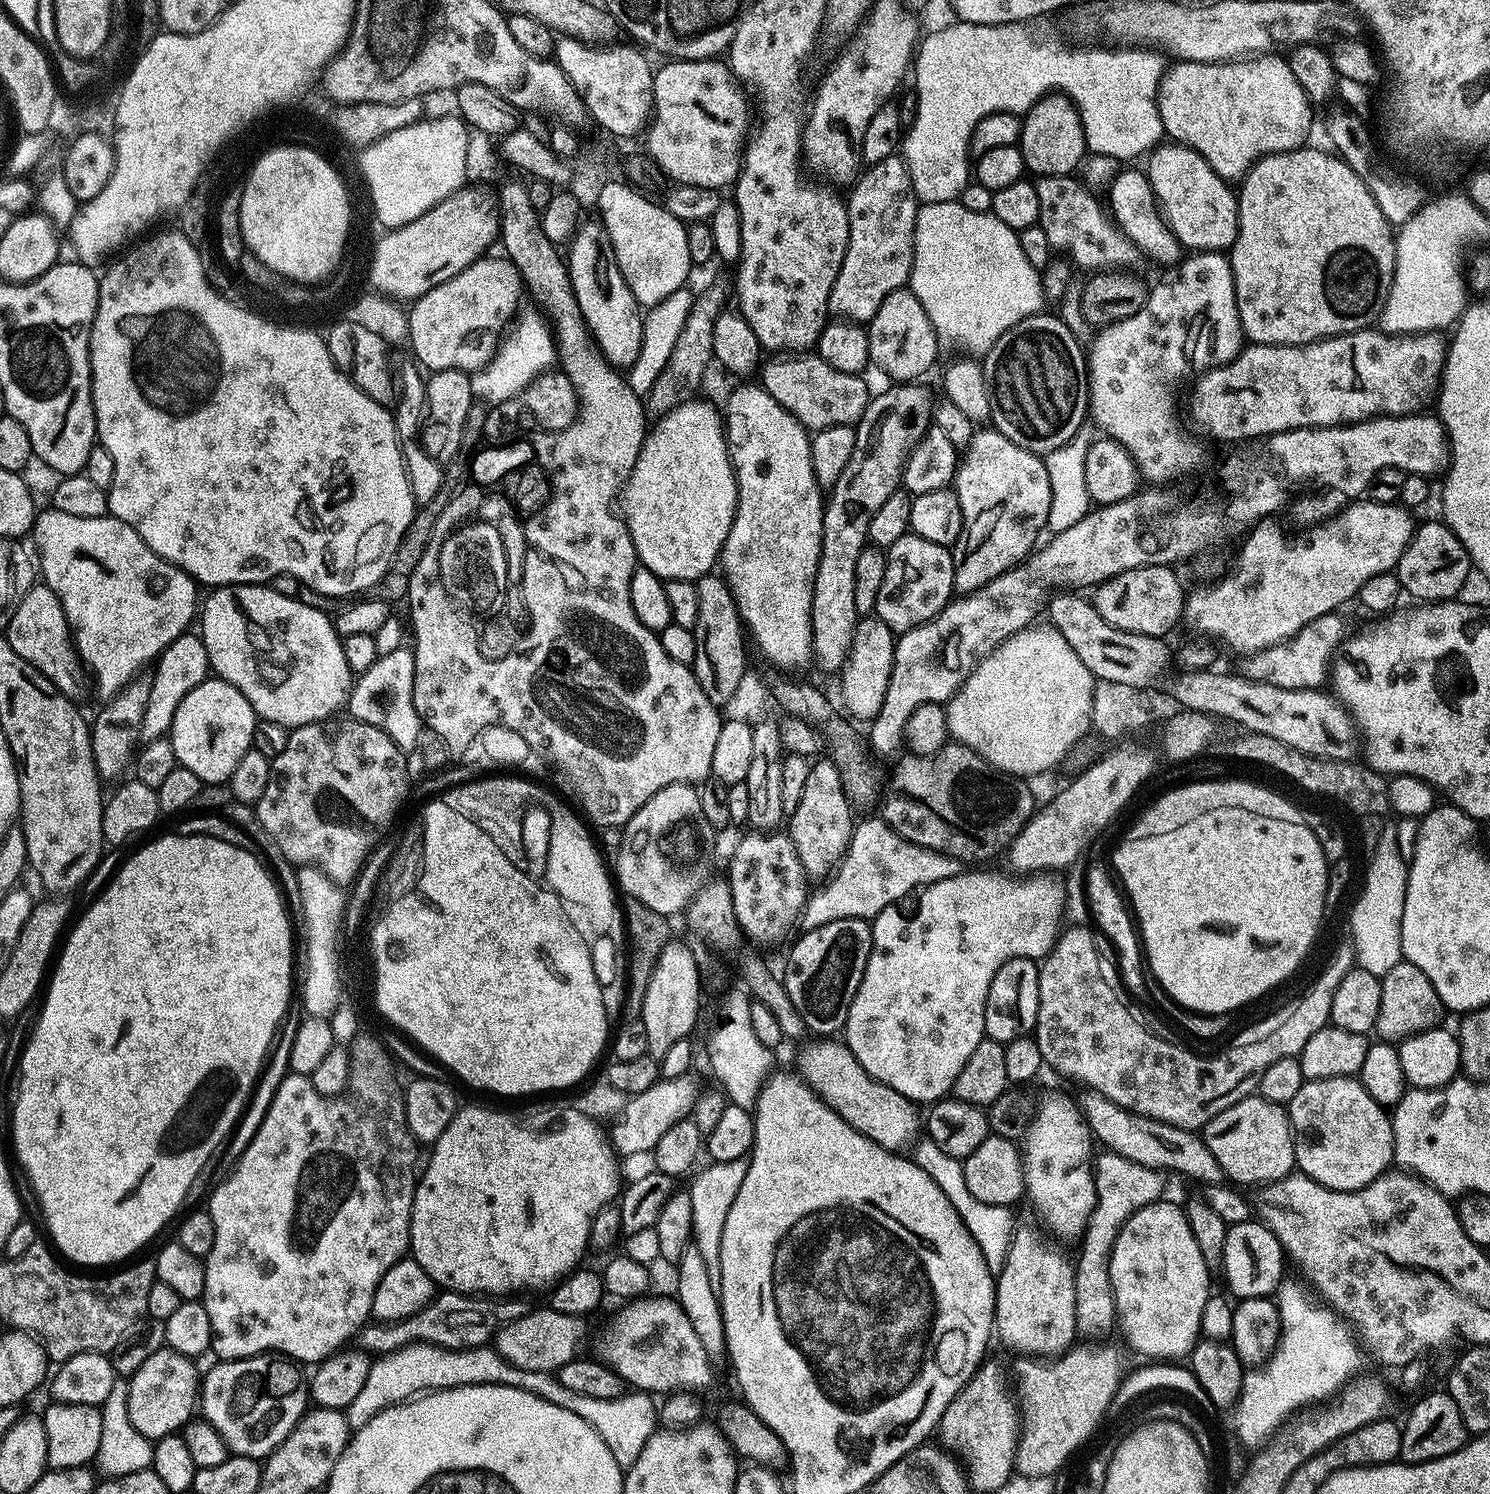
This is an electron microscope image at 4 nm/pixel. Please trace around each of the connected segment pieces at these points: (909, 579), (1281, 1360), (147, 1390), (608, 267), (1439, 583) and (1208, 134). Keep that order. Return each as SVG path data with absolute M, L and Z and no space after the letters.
M906 535L886 549L886 578L878 590L875 615L893 633L903 634L939 614L953 599L954 566L951 551L921 536Z
M1291 1278L1281 1283L1274 1296L1274 1303L1280 1310L1280 1340L1271 1356L1244 1373L1240 1394L1234 1405L1234 1436L1245 1449L1256 1450L1267 1445L1297 1415L1295 1412L1299 1408L1307 1404L1319 1405L1324 1402L1319 1400L1327 1396L1335 1397L1360 1368L1361 1345L1349 1321L1327 1303L1315 1304L1313 1293L1305 1288L1295 1284Z
M167 1346L160 1348L127 1381L129 1388L129 1416L134 1428L150 1441L179 1433L198 1408L202 1376L196 1373L197 1361L183 1356Z
M581 223L577 227L566 252L568 277L572 283L572 293L580 307L580 315L584 317L584 324L588 327L591 339L600 346L599 353L617 370L627 370L634 362L638 362L638 354L642 350L642 338L644 337L644 316L640 303L630 294L630 286L622 278L622 274L616 265L616 258L612 253L612 243L608 240L608 231L603 223Z
M1439 519L1432 520L1415 529L1412 540L1406 546L1402 558L1394 569L1400 580L1400 587L1405 593L1413 596L1416 602L1439 602L1454 600L1461 595L1468 572L1473 571L1472 559L1447 524Z
M1260 55L1253 59L1246 59L1241 63L1198 64L1176 62L1174 64L1173 68L1171 65L1171 67L1165 71L1163 79L1160 80L1160 92L1156 95L1158 110L1160 111L1162 126L1164 127L1164 136L1171 138L1177 144L1184 144L1187 148L1193 148L1198 154L1202 154L1202 158L1206 158L1206 162L1209 166L1211 166L1223 180L1229 182L1239 181L1252 169L1252 165L1263 156L1269 156L1275 152L1289 152L1290 150L1301 147L1301 145L1307 141L1304 139L1307 138L1308 131L1312 128L1312 111L1314 110L1310 105L1308 96L1305 95L1302 90L1302 86L1298 86L1298 78L1294 78L1294 70L1290 70L1287 59L1285 59L1283 55Z

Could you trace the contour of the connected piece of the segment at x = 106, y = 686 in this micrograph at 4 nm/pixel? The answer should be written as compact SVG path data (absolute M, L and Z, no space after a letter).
M49 507L47 511L41 511L37 515L34 525L36 548L40 551L40 560L38 556L39 575L40 572L44 575L41 576L43 583L47 584L50 590L54 590L54 594L58 594L58 602L62 602L62 610L66 614L66 622L72 630L72 641L76 644L76 652L85 669L90 673L91 679L92 676L96 679L97 694L104 696L103 698L111 698L136 680L141 675L140 668L146 667L148 663L149 667L160 653L166 650L166 646L170 646L170 642L174 642L174 638L178 638L183 632L189 631L193 627L198 616L198 596L196 600L198 585L181 568L166 562L158 554L154 554L154 550L150 550L150 546L146 546L146 542L142 542L142 538L137 532L130 526L126 526L126 522L122 522L117 516L109 514L98 518L74 518L74 514L62 514L62 510L54 507Z

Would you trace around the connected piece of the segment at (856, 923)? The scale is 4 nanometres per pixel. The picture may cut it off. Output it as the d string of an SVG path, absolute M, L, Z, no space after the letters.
M835 920L804 932L801 940L788 952L782 983L794 1010L809 1033L821 1032L828 1038L843 1029L850 1002L864 977L872 949L872 926L868 920Z

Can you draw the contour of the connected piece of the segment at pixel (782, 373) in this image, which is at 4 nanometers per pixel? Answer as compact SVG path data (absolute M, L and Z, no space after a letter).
M788 354L770 359L759 365L759 383L805 428L817 432L834 425L859 423L870 399L865 377L836 370L815 354Z

